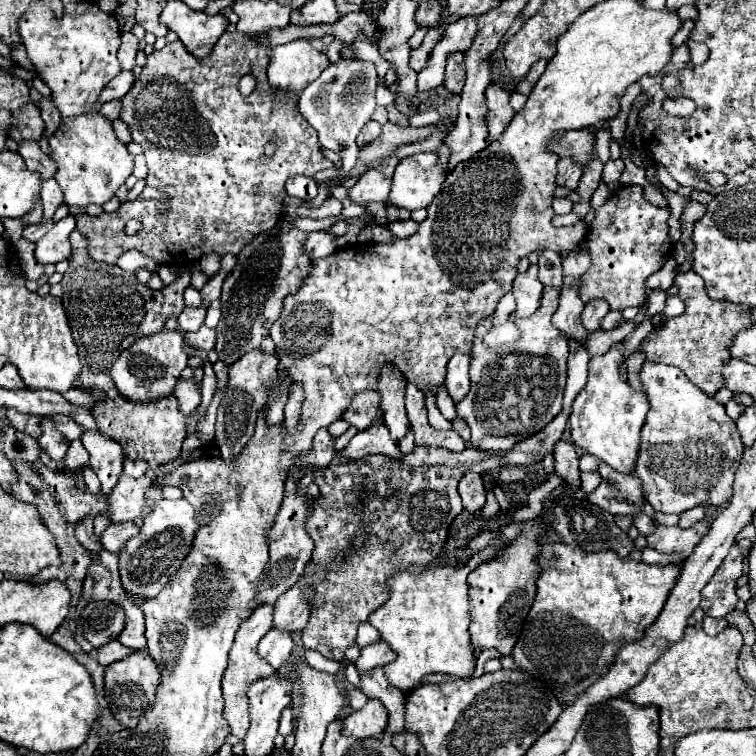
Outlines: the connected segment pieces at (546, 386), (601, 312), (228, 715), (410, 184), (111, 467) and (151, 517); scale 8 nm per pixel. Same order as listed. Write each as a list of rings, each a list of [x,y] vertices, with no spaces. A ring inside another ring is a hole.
[[[550,286],[544,288],[542,294],[542,306],[536,310],[530,318],[514,318],[520,338],[514,344],[490,348],[484,344],[484,334],[490,332],[492,320],[486,318],[476,328],[474,348],[470,354],[470,392],[468,396],[456,404],[458,418],[464,420],[472,430],[472,446],[484,452],[502,454],[512,450],[516,442],[522,442],[524,438],[544,430],[544,426],[562,410],[562,394],[566,386],[566,358],[568,358],[568,340],[552,326],[550,318],[558,308],[558,292]]]
[[[594,300],[594,302],[588,302],[586,308],[584,308],[584,314],[582,314],[582,322],[584,322],[584,328],[588,330],[588,334],[600,330],[600,322],[602,318],[608,314],[608,304],[604,300]]]
[[[262,604],[258,606],[248,620],[244,620],[236,632],[236,640],[234,640],[234,646],[230,650],[230,662],[228,662],[228,668],[224,672],[224,678],[222,678],[222,692],[224,697],[224,718],[228,720],[230,724],[230,730],[234,736],[238,738],[244,738],[246,730],[248,730],[248,696],[246,696],[246,690],[248,686],[258,680],[258,678],[264,678],[264,676],[270,676],[274,672],[274,668],[264,662],[258,654],[256,654],[256,646],[260,642],[260,638],[272,628],[272,614],[274,614],[274,606],[272,604]]]
[[[440,146],[436,152],[418,152],[414,156],[404,158],[394,172],[394,182],[392,182],[392,192],[388,196],[388,204],[396,204],[398,208],[426,208],[434,196],[440,192],[446,176],[448,176],[448,158],[450,158],[450,148]]]
[[[84,430],[80,440],[90,454],[90,466],[102,484],[102,492],[110,494],[122,474],[122,446],[94,430]]]
[[[184,498],[154,502],[154,508],[146,514],[136,538],[130,538],[118,554],[122,588],[128,590],[128,594],[136,594],[136,598],[154,598],[190,552],[196,530],[194,508]]]

